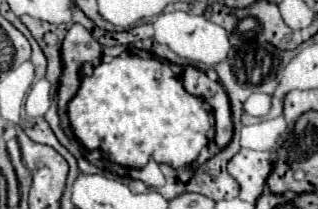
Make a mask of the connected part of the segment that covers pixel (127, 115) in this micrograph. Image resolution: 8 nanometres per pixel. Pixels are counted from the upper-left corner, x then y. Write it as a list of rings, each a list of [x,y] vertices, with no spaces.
[[[131,54],[117,56],[113,62],[103,62],[95,68],[93,76],[83,76],[77,96],[69,102],[69,120],[75,136],[87,150],[97,148],[107,160],[127,168],[143,168],[149,160],[173,168],[187,166],[195,162],[199,152],[209,144],[207,130],[211,128],[205,102],[189,94],[181,78],[177,78],[169,66],[161,64],[157,58],[139,58]]]

